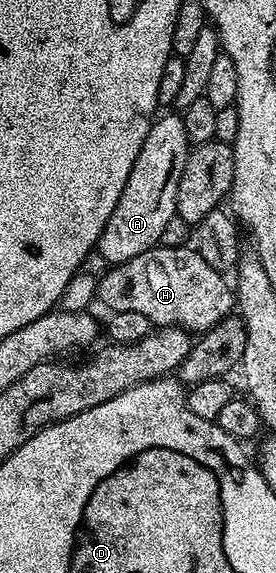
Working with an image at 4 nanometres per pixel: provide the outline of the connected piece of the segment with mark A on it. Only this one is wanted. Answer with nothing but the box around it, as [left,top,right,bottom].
[97,111,189,266]

